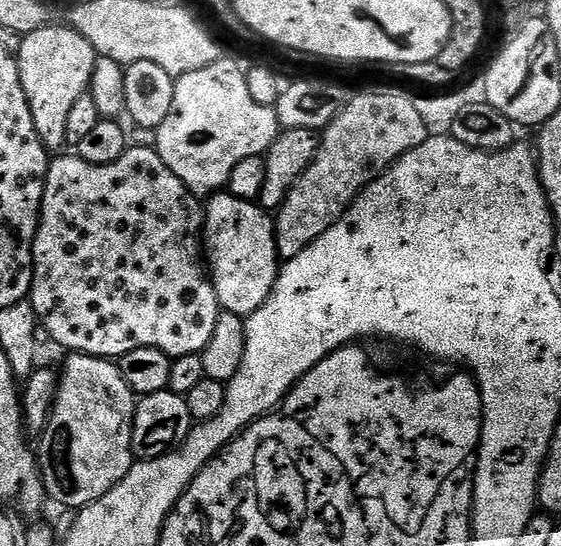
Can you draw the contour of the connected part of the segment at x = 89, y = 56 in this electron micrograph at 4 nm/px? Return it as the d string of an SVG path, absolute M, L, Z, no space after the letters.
M47 23L38 30L23 36L20 43L20 51L17 53L18 70L20 71L20 83L24 87L24 95L28 99L28 107L32 111L32 123L36 123L36 135L40 135L40 143L48 151L63 148L66 145L66 124L68 115L76 99L84 95L90 88L92 71L96 54L92 43L80 33L79 30L71 28L69 24L54 25Z

